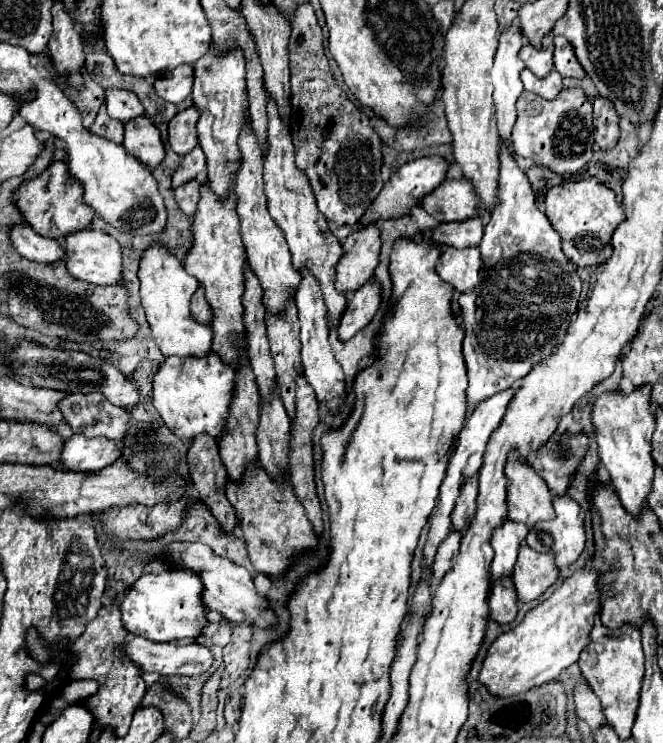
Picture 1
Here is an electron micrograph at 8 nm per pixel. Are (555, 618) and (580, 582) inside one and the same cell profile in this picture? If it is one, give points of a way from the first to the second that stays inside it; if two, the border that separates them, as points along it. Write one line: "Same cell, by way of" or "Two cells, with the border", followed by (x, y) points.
Same cell, by way of (554, 615), (573, 601)

